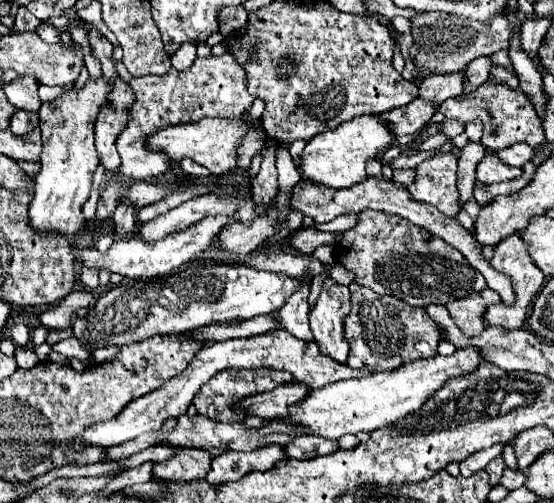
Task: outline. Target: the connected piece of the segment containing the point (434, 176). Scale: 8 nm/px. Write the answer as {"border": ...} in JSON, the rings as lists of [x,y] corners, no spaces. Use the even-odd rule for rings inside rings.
{"border":[[[438,152],[414,168],[414,184],[408,186],[416,202],[436,206],[444,216],[456,218],[458,192],[456,192],[456,156],[452,152]]]}

